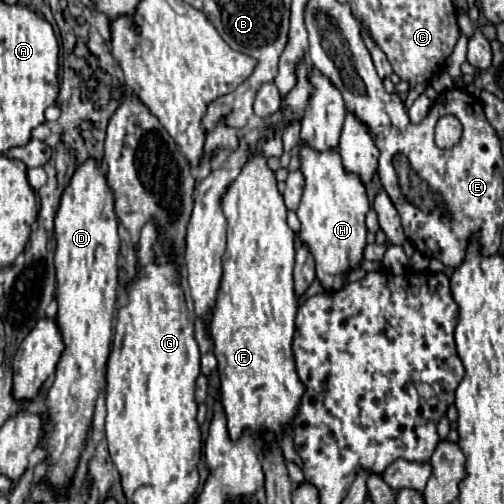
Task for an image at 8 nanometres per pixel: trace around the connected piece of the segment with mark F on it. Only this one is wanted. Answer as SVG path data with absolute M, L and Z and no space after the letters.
M254 153L254 155L248 157L240 175L232 181L232 185L222 195L222 211L228 219L228 245L226 245L226 253L222 257L224 275L222 275L220 289L218 289L214 317L210 321L210 333L212 333L212 339L214 339L214 355L218 359L220 391L222 391L222 405L224 405L224 411L226 411L226 417L228 417L228 431L230 431L232 439L238 439L244 429L250 429L254 433L256 441L258 441L258 429L262 429L262 425L266 425L266 429L274 429L276 437L280 437L280 431L284 429L284 425L288 425L290 417L294 417L294 409L298 409L298 397L302 397L302 381L298 381L294 355L292 355L294 317L296 317L296 311L298 311L298 301L296 301L296 293L294 293L294 279L292 279L292 271L294 271L294 231L286 223L286 205L284 205L282 195L276 187L274 171L268 167L268 159L262 153L258 153L258 155Z

